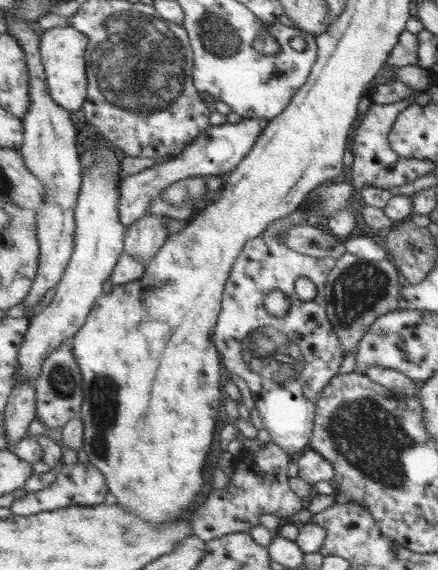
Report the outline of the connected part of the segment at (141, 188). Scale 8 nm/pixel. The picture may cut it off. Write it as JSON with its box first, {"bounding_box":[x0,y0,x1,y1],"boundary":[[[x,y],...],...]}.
{"bounding_box":[119,118,270,228],"boundary":[[[243,118],[238,123],[211,125],[198,136],[178,157],[160,162],[121,181],[121,201],[119,211],[121,222],[128,228],[139,219],[146,217],[150,204],[170,185],[182,179],[199,175],[220,176],[222,173],[233,172],[241,165],[241,161],[253,150],[270,120],[266,118]]]}

